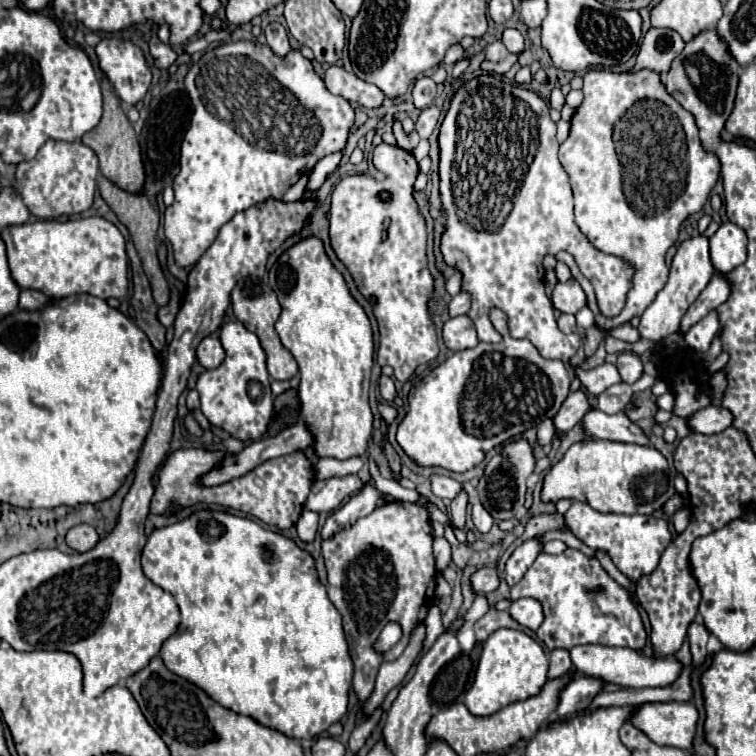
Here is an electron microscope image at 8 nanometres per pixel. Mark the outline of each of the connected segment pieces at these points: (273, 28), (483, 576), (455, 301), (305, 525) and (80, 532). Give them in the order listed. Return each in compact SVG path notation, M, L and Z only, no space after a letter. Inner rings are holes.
M269 23L265 27L265 39L267 45L277 53L277 55L287 55L289 51L289 39L287 39L287 31L281 23Z
M497 571L491 573L475 573L471 577L471 585L475 591L483 591L483 593L491 593L499 587L499 575Z
M459 291L453 299L451 299L451 305L449 305L449 313L451 317L457 317L457 315L465 315L471 307L471 295L467 291Z
M303 509L301 517L299 517L297 525L295 525L301 541L313 541L313 539L315 539L315 533L317 533L317 521L319 521L319 515L317 515L315 511Z
M81 523L81 525L71 527L67 531L65 539L67 539L67 545L71 549L75 549L75 551L89 551L89 549L93 549L97 545L99 535L97 535L97 531L91 525Z

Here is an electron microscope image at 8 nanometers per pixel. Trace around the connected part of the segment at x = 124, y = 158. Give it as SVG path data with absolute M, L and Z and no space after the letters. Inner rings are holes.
M107 77L101 79L101 87L103 87L103 117L95 129L83 135L83 143L97 153L99 169L107 179L111 179L115 185L119 185L129 193L139 193L145 183L145 169L141 163L141 149L135 137L133 125L129 123L125 111L121 109L121 101L113 85L107 81Z

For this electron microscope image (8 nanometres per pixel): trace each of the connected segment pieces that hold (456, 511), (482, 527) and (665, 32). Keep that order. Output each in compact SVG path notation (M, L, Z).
M461 489L457 497L451 501L451 519L457 527L465 527L465 507L467 507L467 491Z
M473 505L473 525L479 533L489 533L493 527L493 517L483 509L483 505Z
M651 27L647 35L643 37L637 63L631 69L631 73L637 73L641 69L651 69L657 73L667 73L673 59L683 51L685 41L675 33L673 29L657 29Z

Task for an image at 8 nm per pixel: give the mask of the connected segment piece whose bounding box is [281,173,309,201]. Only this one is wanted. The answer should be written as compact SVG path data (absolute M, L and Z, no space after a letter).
M309 173L307 175L303 175L301 179L299 179L299 183L295 183L283 197L281 197L281 201L297 201L297 199L301 199L303 195L305 195L305 185L307 185L307 177L309 177Z

